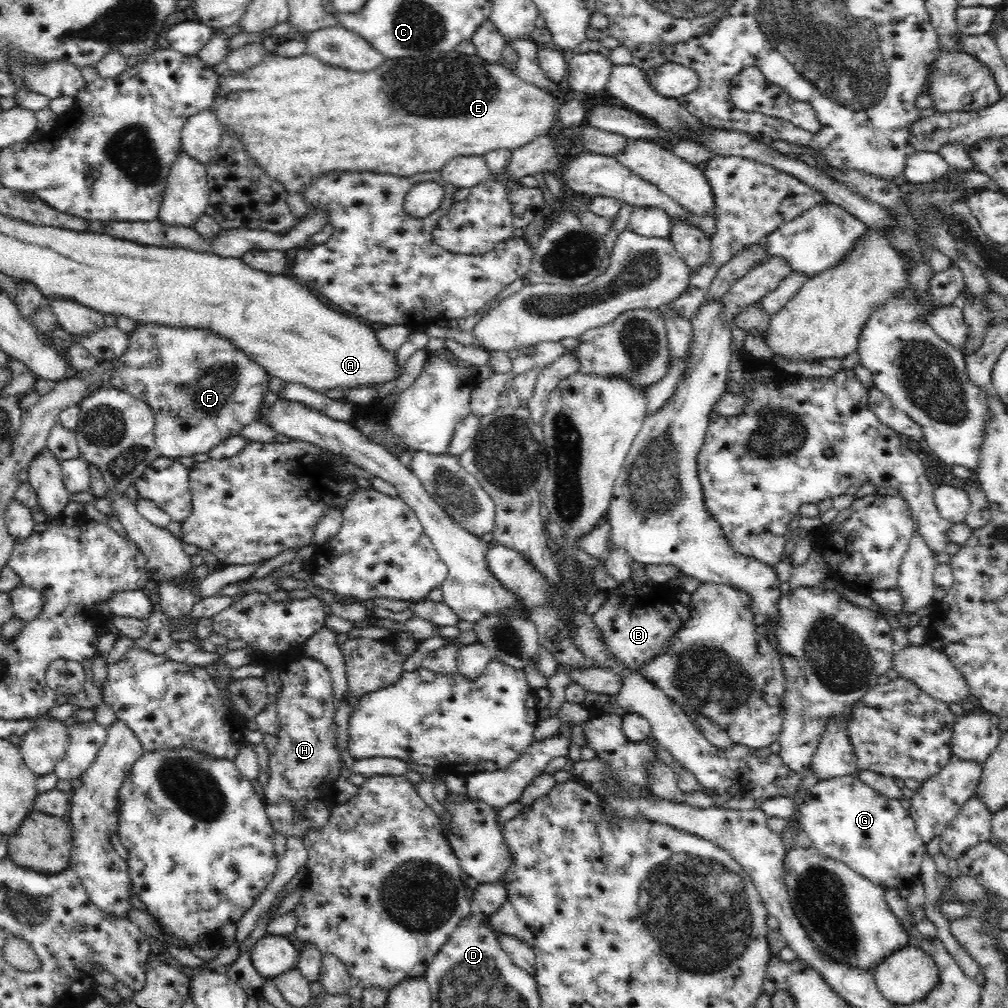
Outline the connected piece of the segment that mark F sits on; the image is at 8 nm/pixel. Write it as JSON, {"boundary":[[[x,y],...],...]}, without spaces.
{"boundary":[[[135,320],[136,327],[134,330],[126,333],[128,346],[126,351],[121,352],[120,356],[109,360],[109,379],[110,387],[120,392],[130,395],[145,402],[153,412],[155,418],[155,427],[153,430],[155,445],[160,457],[177,459],[180,456],[192,456],[198,452],[208,452],[214,448],[221,440],[227,439],[229,436],[240,435],[246,426],[250,426],[253,422],[259,421],[260,410],[262,410],[262,402],[271,388],[271,375],[268,371],[256,361],[250,359],[242,349],[236,347],[232,340],[226,336],[218,335],[208,328],[198,327],[174,327],[172,325],[164,325],[162,323],[154,324],[148,321]]]}

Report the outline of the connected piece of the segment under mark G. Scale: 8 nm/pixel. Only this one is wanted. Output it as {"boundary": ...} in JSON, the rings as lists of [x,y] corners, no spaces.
{"boundary":[[[854,775],[822,779],[810,788],[808,796],[804,798],[804,804],[798,806],[798,821],[802,830],[812,840],[812,847],[828,858],[846,864],[852,871],[885,889],[911,887],[914,876],[921,868],[926,843],[919,835],[908,809],[900,805],[900,800],[882,796]]]}

